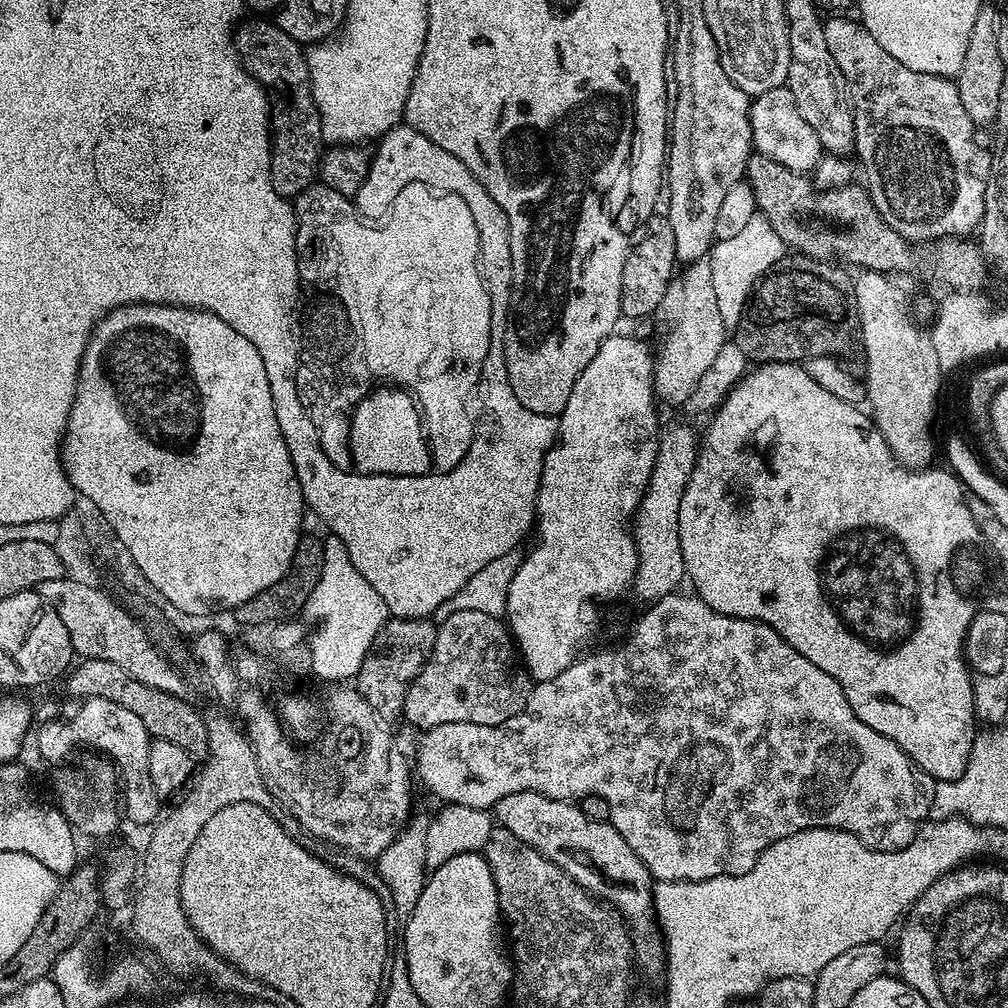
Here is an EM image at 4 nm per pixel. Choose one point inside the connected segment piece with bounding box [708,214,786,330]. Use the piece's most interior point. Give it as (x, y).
(737, 265)

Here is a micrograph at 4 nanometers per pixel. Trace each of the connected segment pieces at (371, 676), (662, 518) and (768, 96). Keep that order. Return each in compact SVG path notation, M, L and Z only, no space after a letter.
M390 618L378 630L366 658L362 658L362 666L354 678L357 692L374 706L374 710L383 720L396 722L401 719L406 702L408 688L414 678L424 668L430 658L436 641L437 625L431 619L398 620Z
M672 424L669 428L667 425L661 431L656 465L634 517L638 554L634 592L637 592L644 602L655 602L664 596L671 596L681 587L680 583L685 583L682 542L678 538L678 506L682 506L682 494L696 465L697 451L698 432L696 436L690 425Z
M787 86L766 90L766 94L751 101L750 126L752 146L759 155L768 156L790 170L805 174L811 173L819 165L822 149L818 134L814 134L810 122L798 114L798 106L794 106L794 94L790 94Z

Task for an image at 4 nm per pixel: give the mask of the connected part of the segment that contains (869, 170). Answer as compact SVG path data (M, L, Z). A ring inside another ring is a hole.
M848 14L829 15L824 20L824 33L826 34L826 46L830 46L830 54L834 54L834 62L838 62L838 70L842 70L842 78L846 78L852 108L856 112L854 114L854 130L856 131L854 156L864 163L864 176L868 179L866 187L878 214L882 214L886 223L895 232L902 234L902 238L906 238L910 242L933 242L943 240L945 236L967 236L975 233L980 227L981 220L984 219L984 195L986 186L992 179L994 156L991 151L988 153L980 145L980 140L976 137L978 126L972 121L970 114L966 114L966 109L962 106L962 98L958 98L955 79L934 74L922 74L902 66L902 62L898 62L898 58L886 54L886 50L882 50L882 46L878 46L876 39L864 28L859 19L852 17L851 20Z

